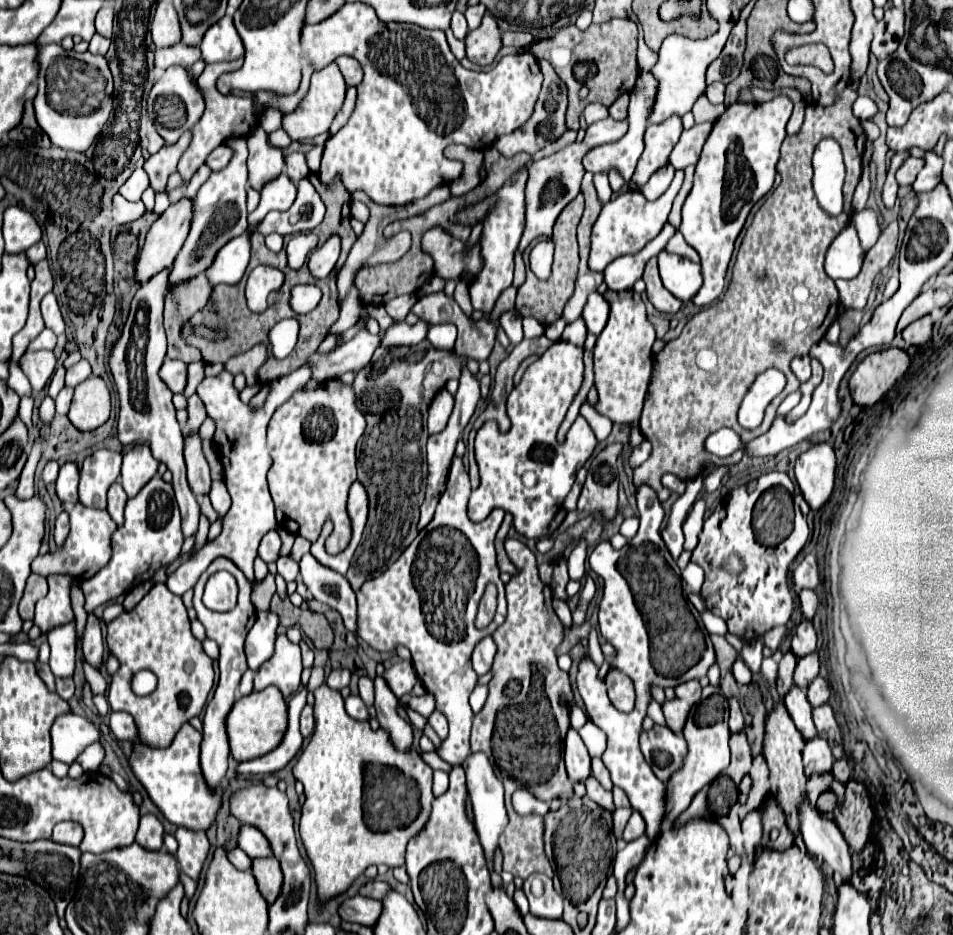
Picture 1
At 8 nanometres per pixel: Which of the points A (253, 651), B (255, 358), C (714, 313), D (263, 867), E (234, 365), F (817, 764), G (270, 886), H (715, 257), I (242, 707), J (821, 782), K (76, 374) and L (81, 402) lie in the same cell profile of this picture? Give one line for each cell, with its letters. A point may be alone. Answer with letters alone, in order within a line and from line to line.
A
B E
C
D G
F
H
I
J
K
L

